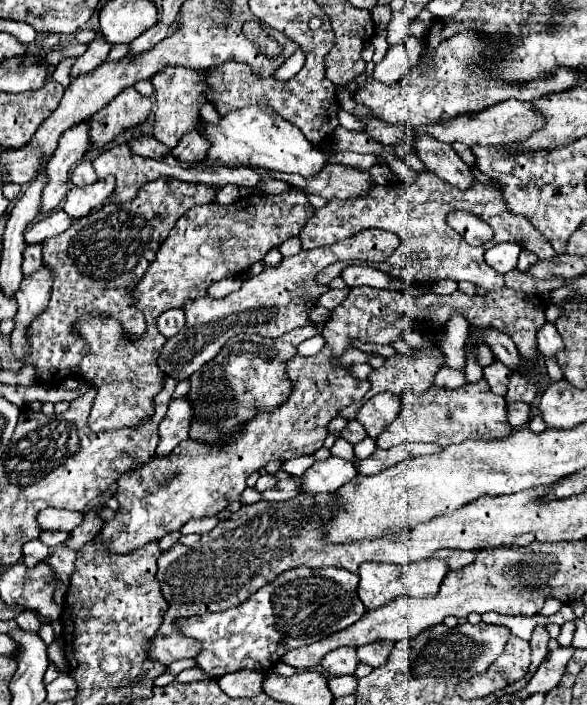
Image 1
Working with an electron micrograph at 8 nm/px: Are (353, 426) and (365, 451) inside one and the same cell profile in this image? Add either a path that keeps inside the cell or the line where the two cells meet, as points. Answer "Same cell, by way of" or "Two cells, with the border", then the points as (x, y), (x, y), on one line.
Two cells, with the border (354, 446), (357, 445), (357, 443), (363, 441), (363, 439), (365, 439), (365, 437), (368, 436)

